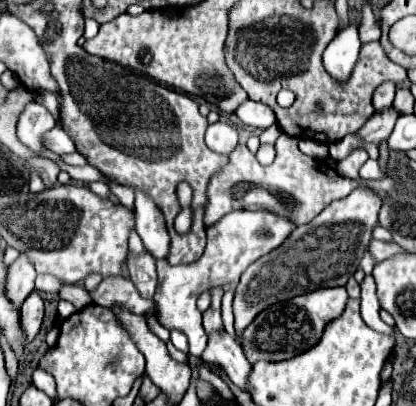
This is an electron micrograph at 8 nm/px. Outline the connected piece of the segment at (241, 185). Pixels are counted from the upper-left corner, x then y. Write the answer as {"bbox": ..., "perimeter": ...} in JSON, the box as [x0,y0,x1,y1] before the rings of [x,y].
{"bbox":[205,138,383,226],"perimeter":[[[279,138],[277,156],[271,166],[261,166],[255,154],[249,152],[245,144],[239,144],[231,154],[229,162],[209,180],[209,202],[205,204],[205,226],[213,226],[221,216],[231,210],[267,210],[289,218],[297,226],[309,224],[323,208],[333,200],[349,196],[355,188],[369,188],[383,192],[383,180],[347,180],[341,178],[335,168],[327,166],[323,160],[305,156],[297,148],[297,138]]]}

